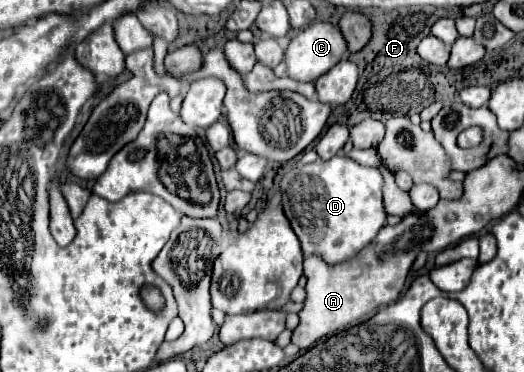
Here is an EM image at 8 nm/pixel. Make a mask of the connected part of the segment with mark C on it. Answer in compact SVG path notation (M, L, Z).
M314 23L300 31L288 45L284 53L284 63L286 63L286 75L294 81L302 83L314 83L320 75L328 73L342 57L346 55L346 41L336 25L330 23Z

